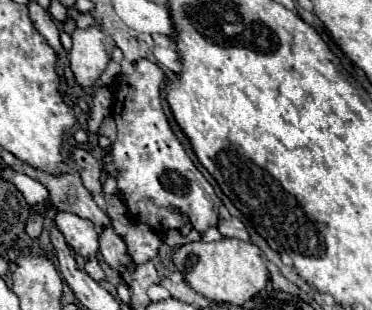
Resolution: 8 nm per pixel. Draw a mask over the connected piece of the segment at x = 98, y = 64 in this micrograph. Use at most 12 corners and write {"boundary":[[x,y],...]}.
{"boundary":[[98,26],[76,28],[68,60],[76,86],[92,88],[114,40]]}

